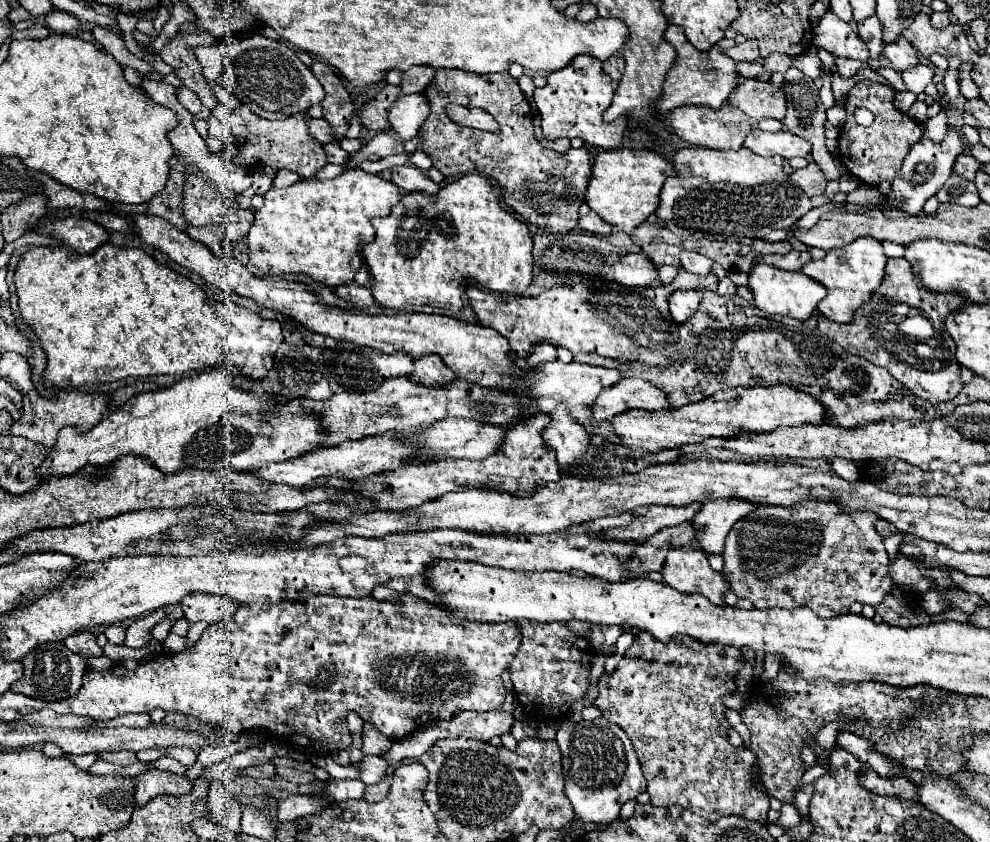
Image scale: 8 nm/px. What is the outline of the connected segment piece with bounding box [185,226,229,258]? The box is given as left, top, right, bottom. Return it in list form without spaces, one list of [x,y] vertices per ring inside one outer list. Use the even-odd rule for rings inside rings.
[[[189,226],[185,232],[187,232],[193,240],[205,244],[215,256],[219,256],[219,258],[229,256],[227,250],[225,250],[225,246],[223,246],[223,240],[225,240],[225,230],[223,230],[223,226],[203,226],[203,228],[193,228],[193,226]]]

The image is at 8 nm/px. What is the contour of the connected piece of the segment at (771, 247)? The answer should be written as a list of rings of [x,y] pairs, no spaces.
[[[755,238],[751,242],[751,248],[757,254],[787,254],[791,250],[791,244],[787,240],[783,240],[783,242],[767,242],[767,240]]]

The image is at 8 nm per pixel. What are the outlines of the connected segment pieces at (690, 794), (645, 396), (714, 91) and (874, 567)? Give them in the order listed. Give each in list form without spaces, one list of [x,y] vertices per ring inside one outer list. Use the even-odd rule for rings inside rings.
[[[639,632],[635,636],[635,642],[619,662],[617,670],[613,674],[603,674],[599,678],[599,696],[595,698],[593,706],[601,710],[603,718],[621,726],[633,742],[643,776],[647,780],[647,794],[651,796],[653,806],[691,808],[693,814],[703,816],[707,822],[717,822],[723,816],[741,816],[759,824],[767,824],[767,812],[771,806],[769,794],[761,788],[761,784],[755,782],[753,766],[757,758],[749,748],[733,746],[727,734],[731,724],[725,716],[727,706],[723,706],[723,698],[737,692],[735,674],[727,674],[727,678],[717,674],[735,672],[739,668],[741,670],[745,663],[743,654],[729,646],[715,644],[707,648],[701,642],[695,642],[693,638],[683,636],[673,638],[671,642],[659,642],[651,634]]]
[[[623,378],[615,386],[605,388],[593,404],[593,418],[597,422],[611,420],[615,414],[627,412],[631,408],[643,410],[669,410],[667,394],[651,382],[641,378]]]
[[[671,24],[665,32],[665,38],[675,46],[677,50],[677,60],[673,70],[669,70],[669,78],[665,84],[665,92],[663,92],[663,100],[659,102],[659,112],[669,112],[675,110],[683,104],[703,104],[703,106],[711,106],[711,108],[719,108],[721,104],[727,102],[727,98],[737,90],[737,86],[743,82],[741,76],[737,74],[737,62],[733,58],[727,58],[727,54],[723,54],[719,50],[719,46],[713,46],[707,52],[697,50],[693,44],[689,44],[685,32],[681,26]]]
[[[831,500],[831,502],[803,502],[803,506],[795,506],[795,510],[783,510],[783,506],[759,506],[755,512],[751,512],[745,518],[741,518],[731,528],[731,532],[729,532],[727,540],[725,540],[725,550],[723,550],[723,558],[725,558],[723,574],[725,574],[727,582],[731,584],[731,590],[739,598],[749,598],[755,608],[789,608],[789,610],[795,610],[795,608],[807,606],[807,608],[811,608],[821,618],[833,618],[833,616],[847,614],[849,612],[849,606],[853,602],[877,606],[877,604],[881,604],[883,596],[893,590],[893,582],[891,582],[891,578],[887,574],[887,566],[889,566],[887,550],[883,546],[883,540],[873,540],[877,536],[877,532],[875,532],[875,522],[877,520],[879,520],[879,516],[877,514],[871,514],[871,512],[843,510],[839,506],[839,502],[835,502],[835,500]]]

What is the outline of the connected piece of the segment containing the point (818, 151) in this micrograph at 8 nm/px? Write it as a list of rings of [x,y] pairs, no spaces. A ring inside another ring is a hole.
[[[789,68],[785,72],[785,96],[787,96],[787,116],[783,118],[783,124],[785,128],[791,132],[791,134],[797,134],[805,140],[809,140],[813,144],[813,150],[811,150],[811,156],[813,160],[821,166],[825,178],[839,178],[841,174],[845,174],[839,164],[833,160],[833,156],[829,154],[827,146],[825,146],[825,122],[827,122],[827,116],[825,116],[825,106],[821,104],[821,98],[819,98],[819,88],[815,86],[815,82],[805,76],[801,70],[797,68]]]

